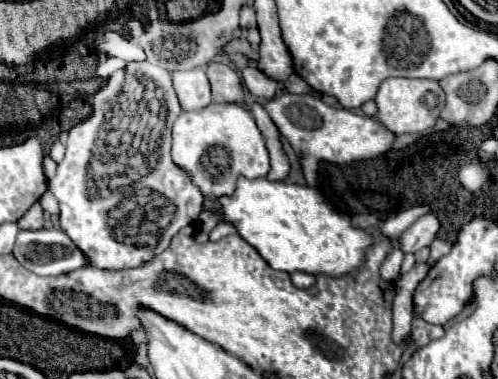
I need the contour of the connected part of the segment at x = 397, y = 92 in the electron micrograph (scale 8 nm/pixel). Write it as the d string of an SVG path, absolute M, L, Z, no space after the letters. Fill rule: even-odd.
M389 77L381 83L377 97L377 119L395 135L403 133L419 133L429 129L437 119L445 105L445 93L433 79L399 79Z

